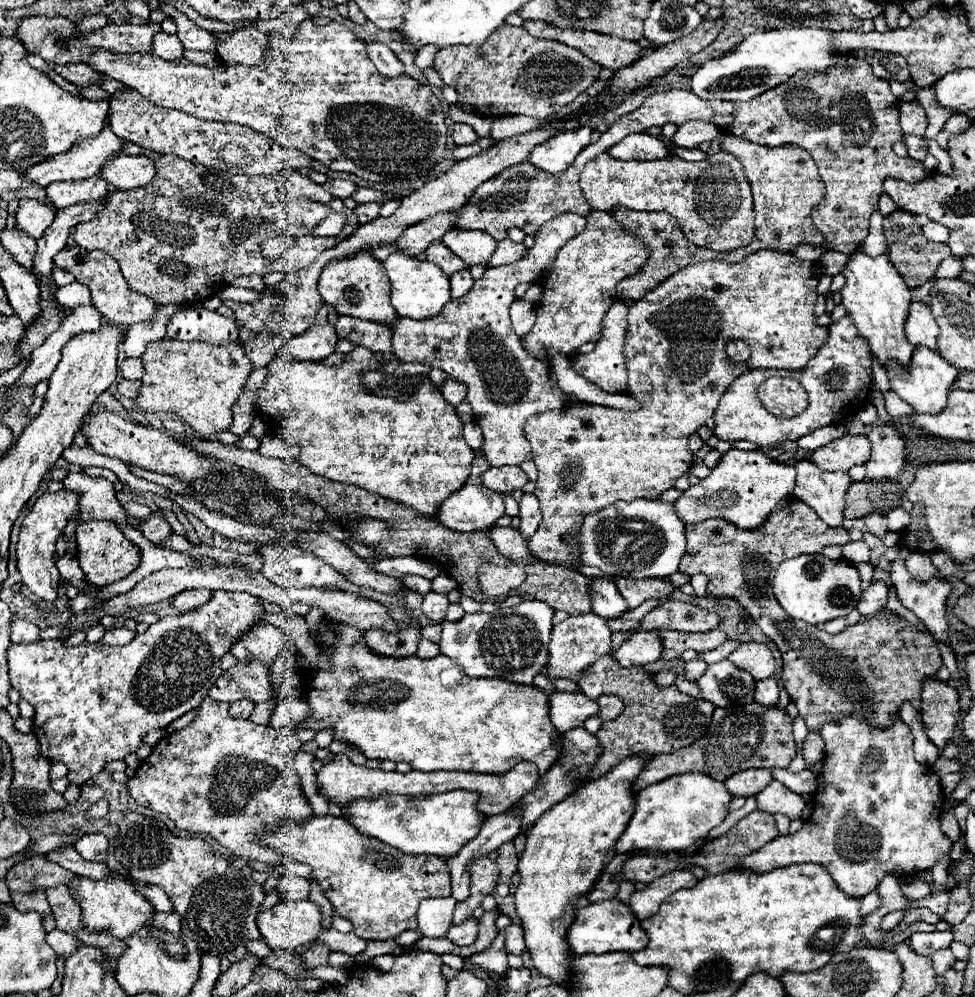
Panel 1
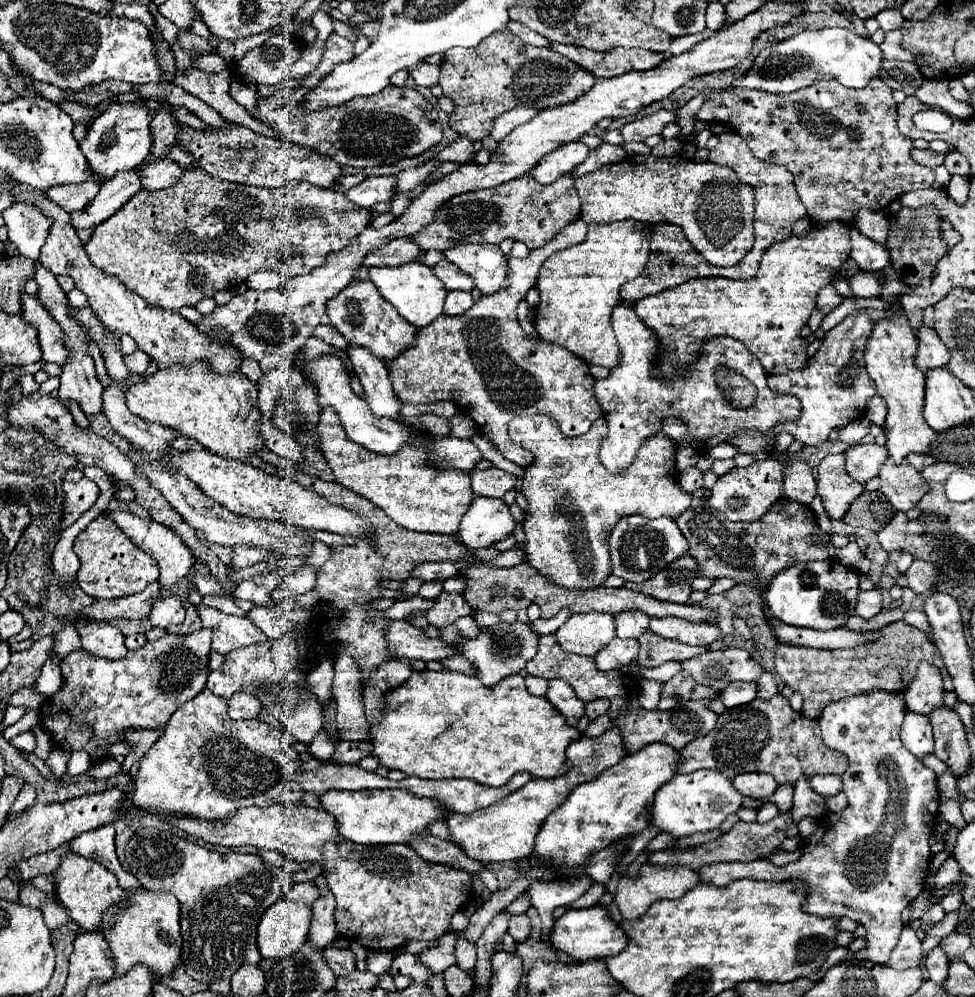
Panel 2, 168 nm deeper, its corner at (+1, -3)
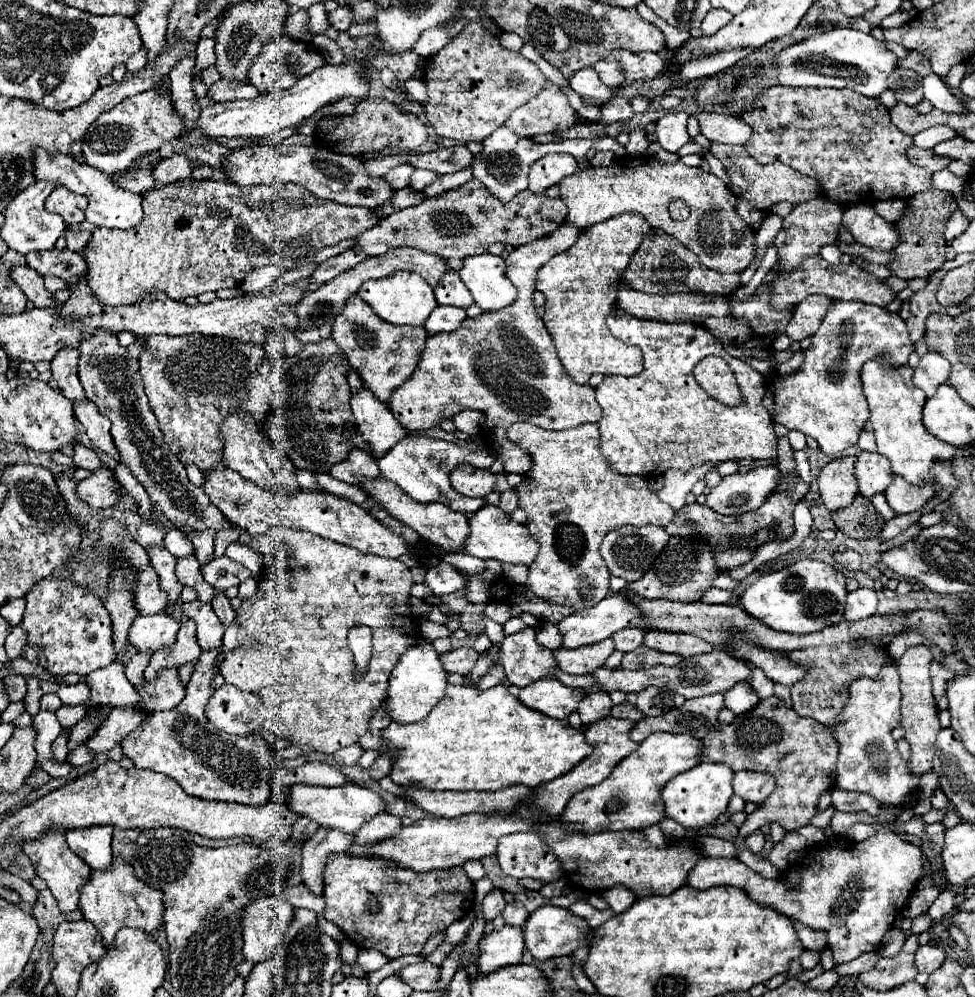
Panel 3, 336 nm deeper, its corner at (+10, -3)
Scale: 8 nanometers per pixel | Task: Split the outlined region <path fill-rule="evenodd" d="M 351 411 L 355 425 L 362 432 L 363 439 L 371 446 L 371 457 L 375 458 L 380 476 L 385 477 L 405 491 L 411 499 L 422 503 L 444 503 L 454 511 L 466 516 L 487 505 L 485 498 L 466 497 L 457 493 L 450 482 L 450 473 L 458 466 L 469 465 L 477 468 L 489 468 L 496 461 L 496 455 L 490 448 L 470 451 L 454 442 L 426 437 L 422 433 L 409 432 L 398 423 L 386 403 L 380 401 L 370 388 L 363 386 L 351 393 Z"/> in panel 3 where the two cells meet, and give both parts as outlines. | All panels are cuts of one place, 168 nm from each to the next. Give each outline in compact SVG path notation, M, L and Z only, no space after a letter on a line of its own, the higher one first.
M363 386L356 393L351 393L351 411L355 425L371 446L373 458L384 455L399 439L409 434L409 429L398 423L388 405L368 387Z
M409 432L403 439L382 456L375 458L380 469L380 476L385 477L405 491L411 499L422 503L444 503L454 511L461 511L466 516L487 505L485 498L466 497L457 493L450 482L450 473L458 466L469 465L477 468L489 468L496 461L496 455L490 448L470 451L454 442L426 437L422 433Z

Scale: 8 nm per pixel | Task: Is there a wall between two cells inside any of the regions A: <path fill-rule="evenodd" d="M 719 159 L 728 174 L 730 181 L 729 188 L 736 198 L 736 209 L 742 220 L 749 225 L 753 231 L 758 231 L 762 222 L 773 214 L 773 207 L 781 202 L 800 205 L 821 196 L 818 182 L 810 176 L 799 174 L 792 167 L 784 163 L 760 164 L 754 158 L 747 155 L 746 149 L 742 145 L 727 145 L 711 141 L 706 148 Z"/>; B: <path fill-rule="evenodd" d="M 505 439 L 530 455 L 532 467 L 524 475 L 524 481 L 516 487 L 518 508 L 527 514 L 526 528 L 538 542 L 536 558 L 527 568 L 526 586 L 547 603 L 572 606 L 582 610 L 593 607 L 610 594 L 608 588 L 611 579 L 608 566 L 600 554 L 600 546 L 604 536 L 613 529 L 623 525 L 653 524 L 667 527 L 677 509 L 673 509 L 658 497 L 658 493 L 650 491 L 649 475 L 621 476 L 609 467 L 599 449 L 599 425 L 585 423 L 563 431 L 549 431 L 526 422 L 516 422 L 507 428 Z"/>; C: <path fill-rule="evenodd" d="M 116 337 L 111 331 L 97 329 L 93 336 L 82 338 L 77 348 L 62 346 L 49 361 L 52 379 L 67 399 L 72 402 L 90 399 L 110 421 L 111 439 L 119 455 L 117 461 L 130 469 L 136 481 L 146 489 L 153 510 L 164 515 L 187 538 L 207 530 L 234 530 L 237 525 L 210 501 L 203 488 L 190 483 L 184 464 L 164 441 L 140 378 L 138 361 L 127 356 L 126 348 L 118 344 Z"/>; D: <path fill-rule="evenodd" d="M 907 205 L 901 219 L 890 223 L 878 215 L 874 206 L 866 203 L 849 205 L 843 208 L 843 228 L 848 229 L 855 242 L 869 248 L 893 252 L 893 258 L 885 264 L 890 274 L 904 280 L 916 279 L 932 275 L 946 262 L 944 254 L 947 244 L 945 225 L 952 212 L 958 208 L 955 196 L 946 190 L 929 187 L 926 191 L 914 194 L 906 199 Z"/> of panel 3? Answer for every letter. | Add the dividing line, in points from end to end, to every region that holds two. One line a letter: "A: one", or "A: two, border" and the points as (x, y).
A: one
B: one
C: two, border (77, 348), (80, 353), (77, 361), (77, 377), (87, 397)
D: two, border (894, 224), (893, 228), (897, 232), (898, 241), (892, 250)

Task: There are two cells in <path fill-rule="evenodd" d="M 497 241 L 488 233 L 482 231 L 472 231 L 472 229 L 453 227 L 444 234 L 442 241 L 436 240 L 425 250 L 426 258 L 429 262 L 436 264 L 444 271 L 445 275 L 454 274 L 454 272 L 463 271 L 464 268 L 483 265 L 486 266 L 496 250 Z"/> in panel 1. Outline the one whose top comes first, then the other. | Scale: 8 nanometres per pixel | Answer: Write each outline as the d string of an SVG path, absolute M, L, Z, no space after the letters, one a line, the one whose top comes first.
M458 227L450 228L442 242L467 267L475 264L486 266L497 246L496 239L486 232Z
M440 240L430 244L425 252L429 262L440 267L441 271L444 271L444 274L448 275L448 277L454 274L454 272L463 271L467 267L463 260L453 255L453 252L449 251L449 248L445 247L444 242Z

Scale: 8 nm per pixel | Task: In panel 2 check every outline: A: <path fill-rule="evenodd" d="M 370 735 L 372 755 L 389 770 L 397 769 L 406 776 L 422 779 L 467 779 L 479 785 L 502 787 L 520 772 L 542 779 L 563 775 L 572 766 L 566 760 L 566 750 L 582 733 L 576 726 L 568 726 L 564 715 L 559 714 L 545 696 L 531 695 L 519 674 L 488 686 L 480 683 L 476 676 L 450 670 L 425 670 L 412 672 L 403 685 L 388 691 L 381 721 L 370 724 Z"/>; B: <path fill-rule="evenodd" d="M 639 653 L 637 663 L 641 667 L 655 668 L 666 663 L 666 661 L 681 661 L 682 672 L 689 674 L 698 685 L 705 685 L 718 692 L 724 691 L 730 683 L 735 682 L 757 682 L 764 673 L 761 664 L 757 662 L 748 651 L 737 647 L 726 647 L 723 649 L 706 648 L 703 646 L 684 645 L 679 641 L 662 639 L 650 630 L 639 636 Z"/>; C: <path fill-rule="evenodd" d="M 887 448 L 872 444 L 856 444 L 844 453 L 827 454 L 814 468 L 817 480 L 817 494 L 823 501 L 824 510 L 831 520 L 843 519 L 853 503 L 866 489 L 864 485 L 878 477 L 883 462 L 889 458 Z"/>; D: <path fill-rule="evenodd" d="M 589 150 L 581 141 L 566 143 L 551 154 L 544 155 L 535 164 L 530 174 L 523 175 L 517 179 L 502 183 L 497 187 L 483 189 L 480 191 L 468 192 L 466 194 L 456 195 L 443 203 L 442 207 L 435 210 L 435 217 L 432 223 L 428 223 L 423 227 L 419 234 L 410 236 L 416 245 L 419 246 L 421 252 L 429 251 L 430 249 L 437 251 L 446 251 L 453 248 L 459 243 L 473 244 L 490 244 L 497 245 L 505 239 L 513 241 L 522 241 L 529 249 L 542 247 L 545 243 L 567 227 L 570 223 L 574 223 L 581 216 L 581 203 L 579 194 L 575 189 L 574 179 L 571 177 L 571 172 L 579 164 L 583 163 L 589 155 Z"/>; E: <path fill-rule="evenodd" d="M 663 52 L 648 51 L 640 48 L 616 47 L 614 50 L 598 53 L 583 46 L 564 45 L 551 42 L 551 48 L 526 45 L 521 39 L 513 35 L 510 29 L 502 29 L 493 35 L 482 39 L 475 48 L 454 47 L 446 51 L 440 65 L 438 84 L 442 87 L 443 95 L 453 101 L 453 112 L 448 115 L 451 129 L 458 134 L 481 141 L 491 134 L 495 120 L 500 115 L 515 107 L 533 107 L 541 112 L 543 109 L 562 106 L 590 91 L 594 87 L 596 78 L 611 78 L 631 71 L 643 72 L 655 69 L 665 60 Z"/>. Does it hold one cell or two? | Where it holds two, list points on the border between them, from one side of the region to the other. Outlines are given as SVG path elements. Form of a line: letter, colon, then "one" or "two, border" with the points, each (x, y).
A: one
B: two, border (707, 650), (694, 657), (681, 661)
C: two, border (844, 452), (844, 467), (856, 481), (863, 485)
D: two, border (531, 173), (542, 184), (548, 184), (562, 174), (570, 174)
E: two, border (551, 49), (577, 62), (595, 78)

